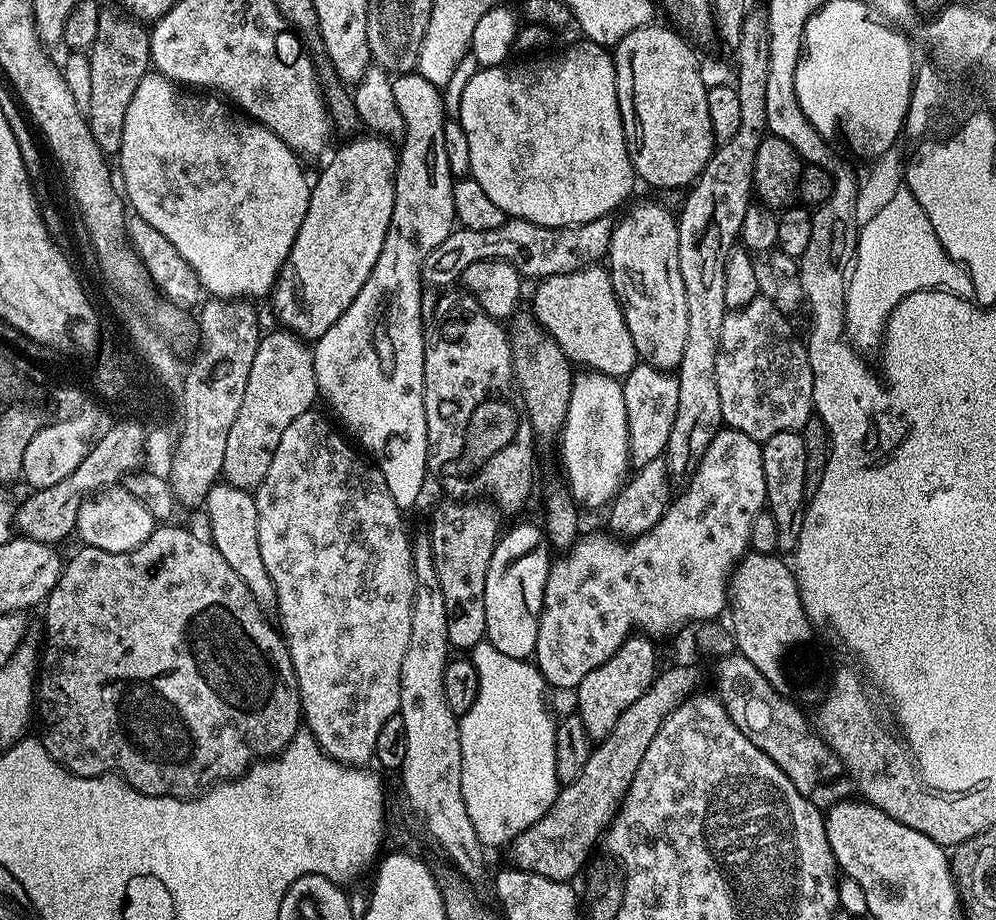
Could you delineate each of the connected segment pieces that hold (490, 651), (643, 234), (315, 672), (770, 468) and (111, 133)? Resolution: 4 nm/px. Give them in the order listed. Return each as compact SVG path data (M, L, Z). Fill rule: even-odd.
M481 642L470 650L472 666L478 676L477 694L470 710L459 717L462 742L462 798L466 802L466 814L474 822L481 845L508 844L533 828L554 806L561 783L556 769L557 721L552 721L548 704L544 701L544 675L535 663L518 658L506 658L502 650Z
M648 200L645 204L634 205L617 224L615 221L614 227L611 229L608 237L606 267L612 277L612 285L616 291L616 296L620 299L620 306L624 309L624 317L626 318L626 326L630 330L630 338L634 338L637 357L645 364L653 364L654 367L665 370L677 369L682 362L682 350L686 350L686 330L690 326L690 314L686 310L686 286L682 282L682 270L680 269L680 259L678 258L679 233L680 225L674 212L671 212L668 208L663 208L660 204L655 204L652 200Z
M313 410L294 418L294 422L286 426L282 442L278 442L278 450L274 450L274 462L270 462L270 470L266 470L266 478L262 478L262 482L254 490L258 510L258 550L262 550L262 562L266 562L266 574L270 574L274 582L275 611L280 612L278 624L282 629L284 642L288 645L288 653L300 687L302 720L307 731L311 732L316 743L331 760L349 766L368 766L373 763L376 755L376 743L382 726L388 718L400 711L402 660L406 658L410 646L412 611L416 594L416 575L412 561L414 544L413 541L408 541L408 532L404 529L403 518L400 517L403 516L402 510L396 505L394 498L390 498L386 478L382 478L380 469L375 463L365 459L343 435L340 437L336 433L337 425L329 420L319 410Z
M800 432L774 434L774 438L763 441L762 466L766 474L767 511L772 513L774 522L778 522L778 549L781 553L791 553L802 534L804 525L803 498L805 485L806 449Z
M107 7L101 11L98 26L100 37L90 52L92 100L88 116L92 137L105 154L119 153L124 123L132 109L136 91L140 89L141 80L149 75L152 62L152 37L149 29L135 15L124 12Z

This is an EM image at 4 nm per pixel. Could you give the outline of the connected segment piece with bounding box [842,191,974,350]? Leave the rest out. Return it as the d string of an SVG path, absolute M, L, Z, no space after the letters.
M912 191L892 200L888 208L880 212L880 216L876 216L876 220L864 231L861 244L855 249L855 257L851 261L850 271L846 276L846 289L842 296L844 332L853 349L876 348L879 344L881 347L886 340L892 311L910 294L929 290L948 292L951 296L960 296L963 300L971 301L974 297L974 282L964 266L946 254L942 242L938 242L938 234L934 234L934 226L930 226L930 218L926 218L926 210L922 210L916 192Z

